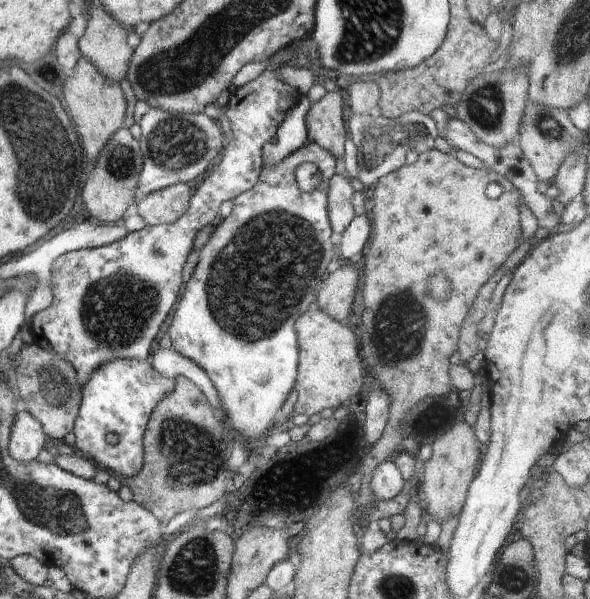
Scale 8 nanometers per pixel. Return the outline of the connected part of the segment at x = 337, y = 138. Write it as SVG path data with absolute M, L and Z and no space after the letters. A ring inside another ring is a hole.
M337 91L327 92L306 113L308 143L316 143L326 149L335 159L344 159L344 142L346 140L342 94Z

